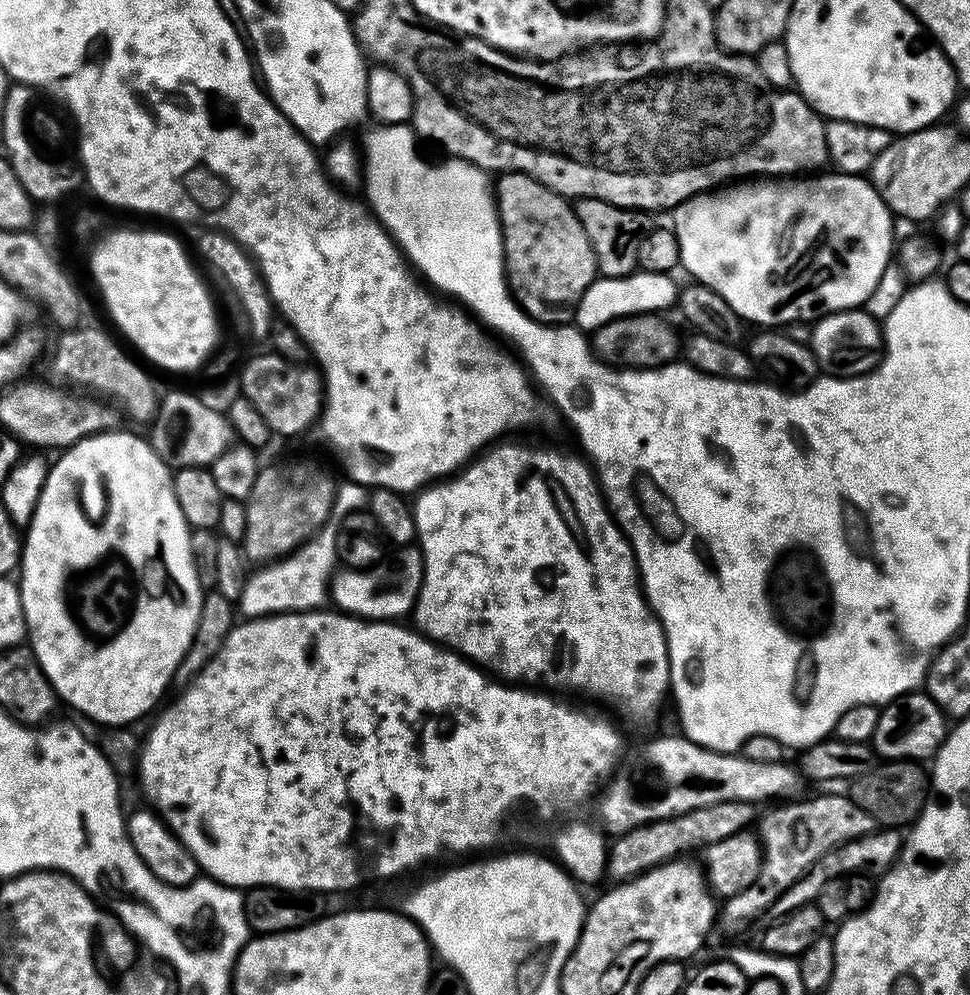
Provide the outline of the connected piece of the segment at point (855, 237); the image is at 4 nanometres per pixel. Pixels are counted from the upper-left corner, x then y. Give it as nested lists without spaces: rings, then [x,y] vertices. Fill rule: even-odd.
[[[812,174],[809,175],[807,178],[764,178],[761,179],[759,182],[744,182],[741,184],[744,184],[741,186],[741,188],[732,188],[729,187],[727,190],[720,190],[717,192],[710,192],[707,194],[701,194],[695,197],[692,197],[689,200],[686,200],[680,204],[677,204],[673,210],[671,211],[670,216],[672,216],[672,222],[670,222],[671,227],[674,232],[674,236],[676,238],[676,244],[679,252],[679,263],[681,264],[681,267],[685,268],[685,270],[692,275],[691,279],[693,281],[699,282],[700,284],[704,285],[707,288],[711,288],[713,291],[715,291],[718,295],[722,297],[722,299],[725,300],[725,302],[728,304],[730,309],[735,313],[738,319],[741,321],[748,320],[750,322],[754,322],[756,324],[762,324],[761,327],[764,328],[776,328],[779,326],[784,326],[780,324],[788,324],[791,322],[791,320],[810,320],[810,322],[816,322],[820,320],[823,316],[828,316],[830,314],[833,314],[834,312],[841,312],[844,309],[859,309],[861,305],[864,303],[863,300],[867,298],[868,295],[871,294],[872,291],[874,291],[880,280],[884,276],[884,271],[888,268],[888,216],[890,217],[890,209],[887,204],[884,203],[884,197],[881,195],[877,189],[869,186],[867,183],[864,184],[862,181],[860,181],[860,178],[857,178],[855,175],[852,174],[835,174],[836,176],[820,176],[824,174]],[[770,212],[778,212],[780,216],[782,216],[782,224],[780,226],[768,226],[768,220],[766,220],[766,224],[762,222],[764,218],[758,218],[758,214],[770,214]]]

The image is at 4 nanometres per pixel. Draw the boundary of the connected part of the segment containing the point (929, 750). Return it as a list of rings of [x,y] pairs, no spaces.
[[[917,690],[911,691],[905,696],[893,703],[890,703],[881,711],[880,720],[877,722],[875,735],[870,740],[871,747],[875,751],[877,757],[882,758],[888,762],[924,762],[924,759],[935,757],[936,753],[940,751],[944,741],[948,739],[950,731],[950,724],[946,719],[944,709],[932,701],[931,696],[927,691]]]

